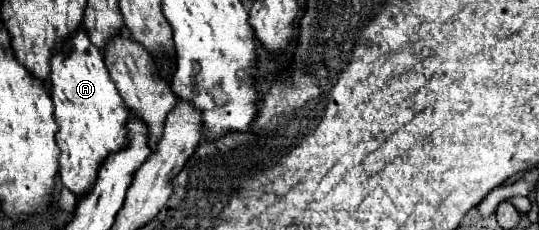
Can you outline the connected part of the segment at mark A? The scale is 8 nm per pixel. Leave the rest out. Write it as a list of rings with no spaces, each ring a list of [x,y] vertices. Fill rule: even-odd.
[[[79,30],[71,36],[71,44],[63,52],[51,58],[51,100],[55,106],[55,122],[59,124],[57,144],[61,148],[59,176],[65,188],[77,198],[89,192],[89,184],[97,178],[97,168],[109,152],[125,148],[125,120],[129,120],[129,108],[119,96],[103,54],[93,48],[89,36]]]

